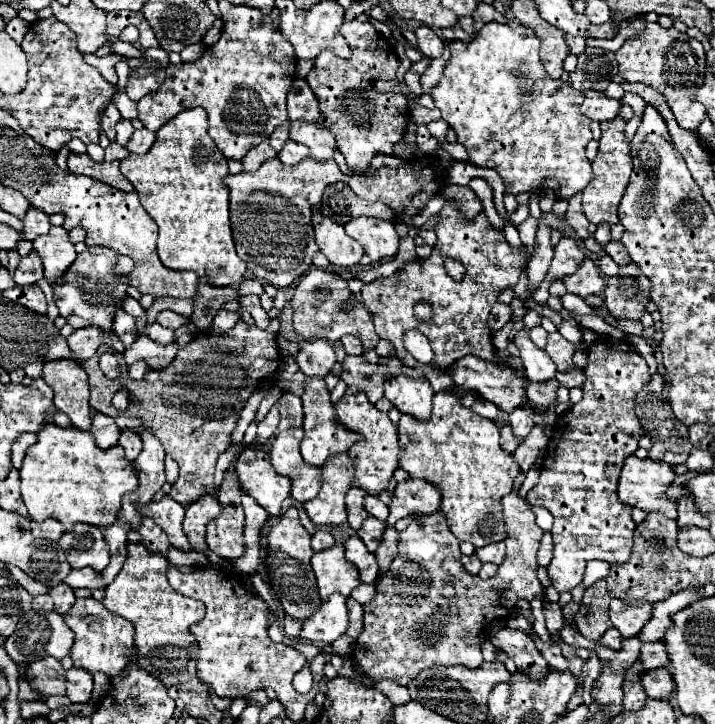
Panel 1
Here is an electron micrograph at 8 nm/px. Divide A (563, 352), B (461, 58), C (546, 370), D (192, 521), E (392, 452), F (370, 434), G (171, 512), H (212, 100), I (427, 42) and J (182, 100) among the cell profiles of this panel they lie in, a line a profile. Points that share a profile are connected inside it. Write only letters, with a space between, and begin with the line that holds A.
A
B
C
D
E F
G
H J
I

